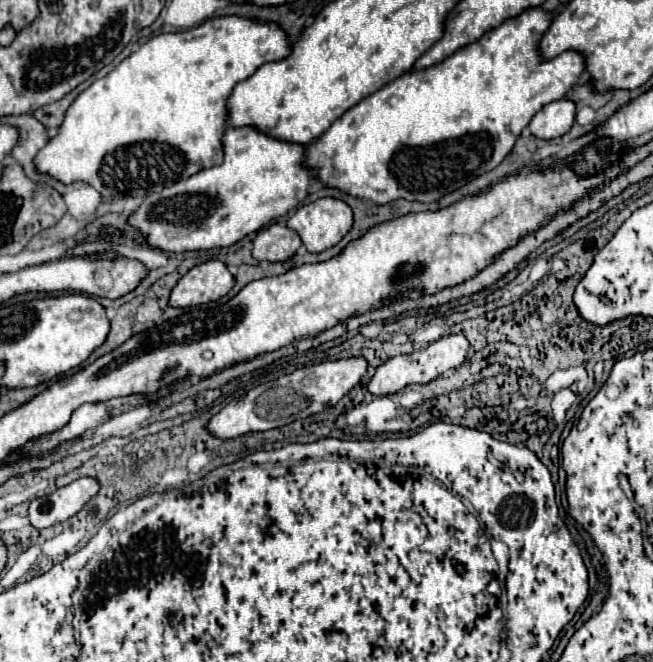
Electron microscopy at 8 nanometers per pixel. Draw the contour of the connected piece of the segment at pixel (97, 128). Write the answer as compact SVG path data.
M216 16L210 18L206 22L202 22L196 28L184 30L184 32L168 32L168 34L160 34L150 38L146 44L140 46L138 52L130 54L128 58L124 58L112 72L108 72L104 78L96 80L90 88L86 88L68 108L66 118L58 130L58 134L48 142L48 146L44 146L38 152L36 158L36 166L40 172L46 172L50 176L54 176L56 180L70 184L70 182L78 182L84 180L90 186L94 186L104 200L114 200L114 198L122 198L122 196L146 196L150 190L152 192L160 192L166 186L176 184L178 180L190 178L192 174L200 172L202 168L210 168L214 166L214 162L220 160L222 154L222 136L224 130L228 126L228 96L232 94L234 86L242 80L246 80L248 76L252 76L264 62L278 62L284 60L290 54L290 42L286 32L274 24L274 22L258 22L258 20L248 20L248 18L240 18L240 16Z

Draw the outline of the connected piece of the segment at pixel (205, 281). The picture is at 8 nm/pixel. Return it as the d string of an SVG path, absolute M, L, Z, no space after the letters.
M208 260L188 270L174 286L170 306L198 306L226 296L234 286L234 276L220 260Z

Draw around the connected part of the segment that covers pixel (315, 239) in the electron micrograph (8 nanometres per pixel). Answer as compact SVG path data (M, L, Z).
M318 198L288 218L292 228L308 252L322 252L338 244L352 228L352 208L338 198Z

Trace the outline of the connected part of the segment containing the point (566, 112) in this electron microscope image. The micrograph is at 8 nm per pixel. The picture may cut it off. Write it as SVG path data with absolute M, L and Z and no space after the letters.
M568 98L550 102L542 110L538 110L538 114L534 114L534 118L530 120L530 132L542 140L558 138L572 128L574 114L576 104Z

